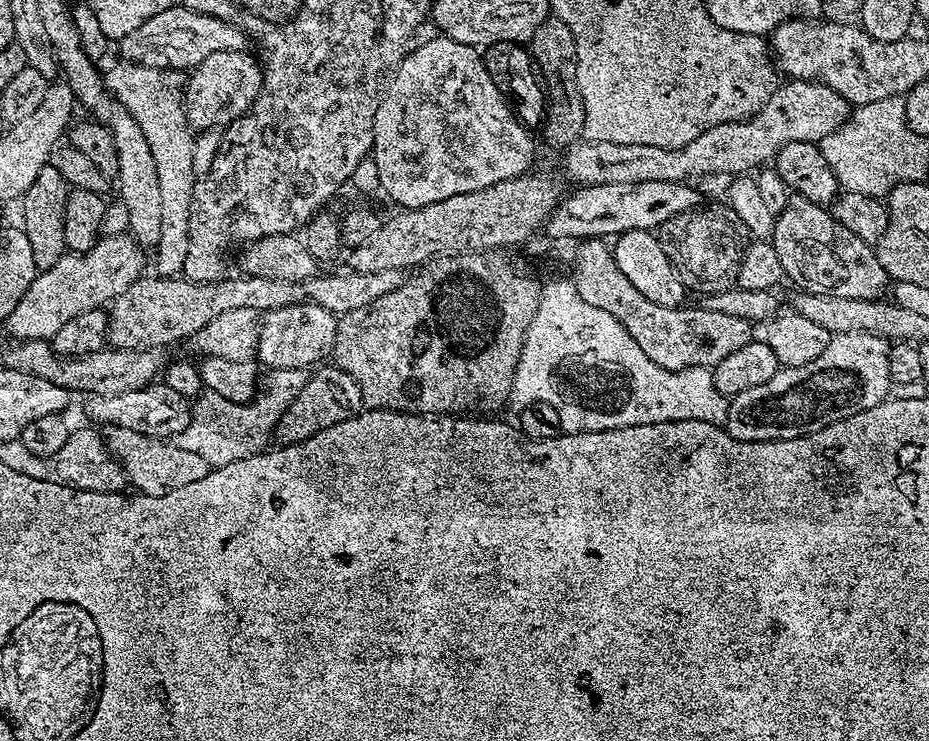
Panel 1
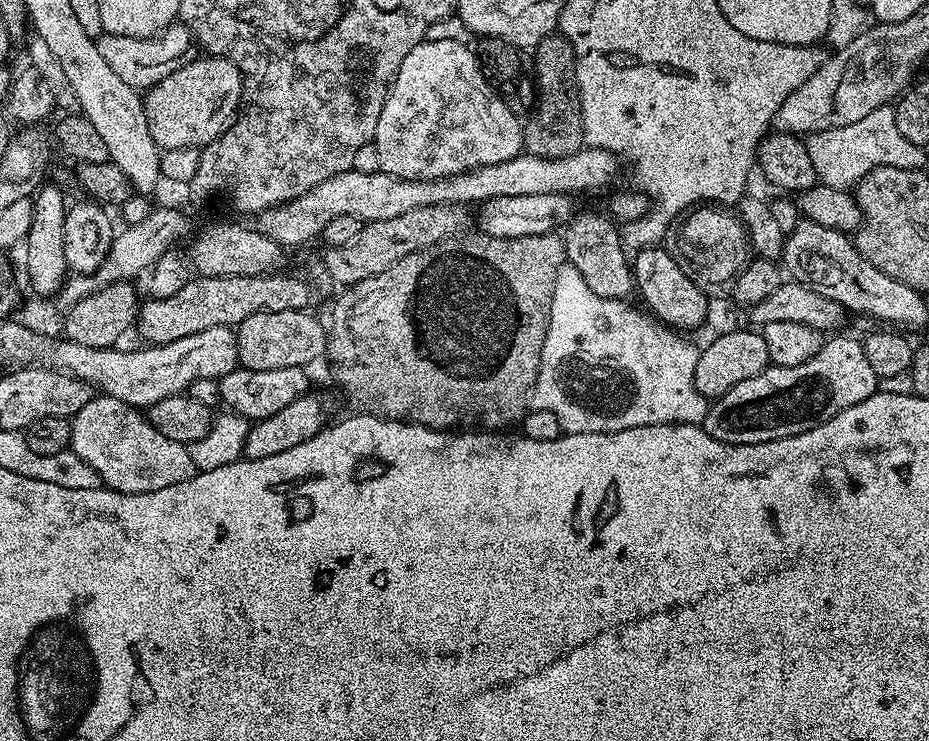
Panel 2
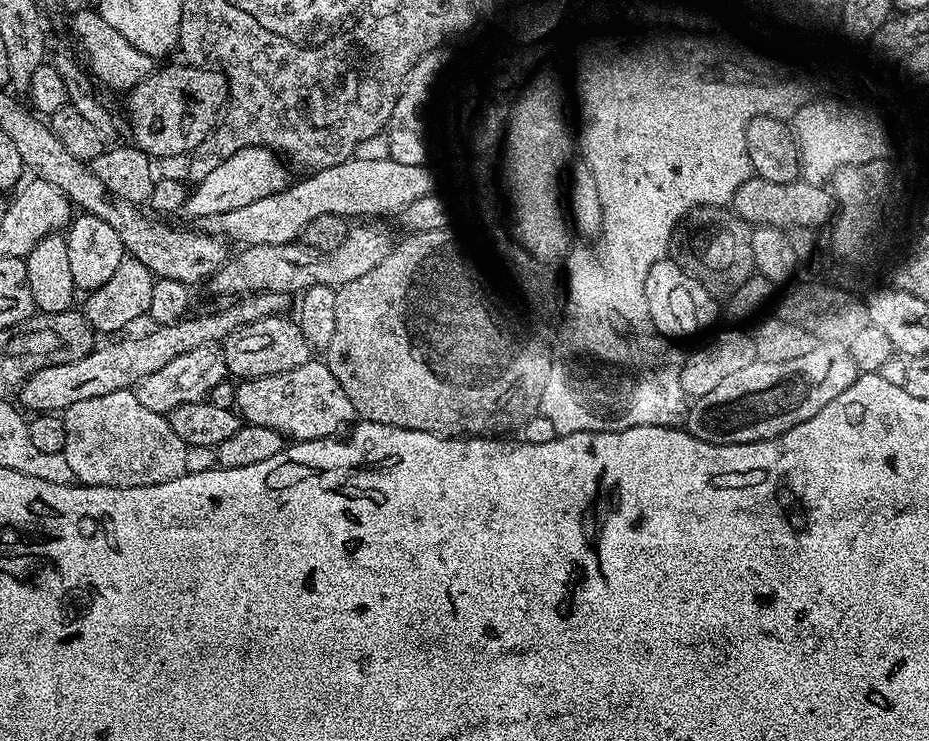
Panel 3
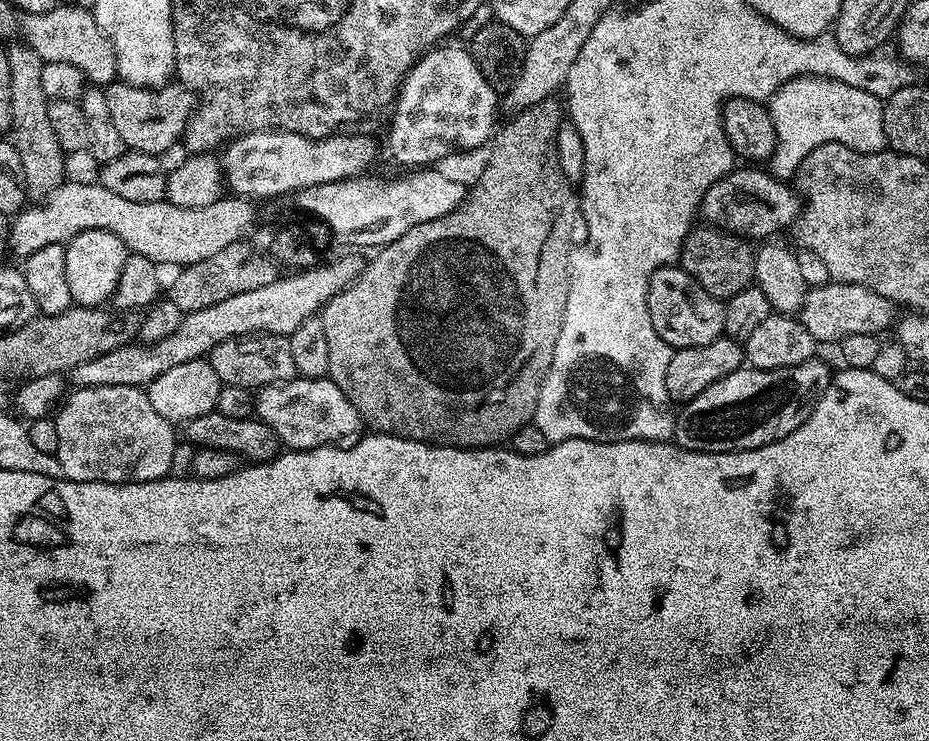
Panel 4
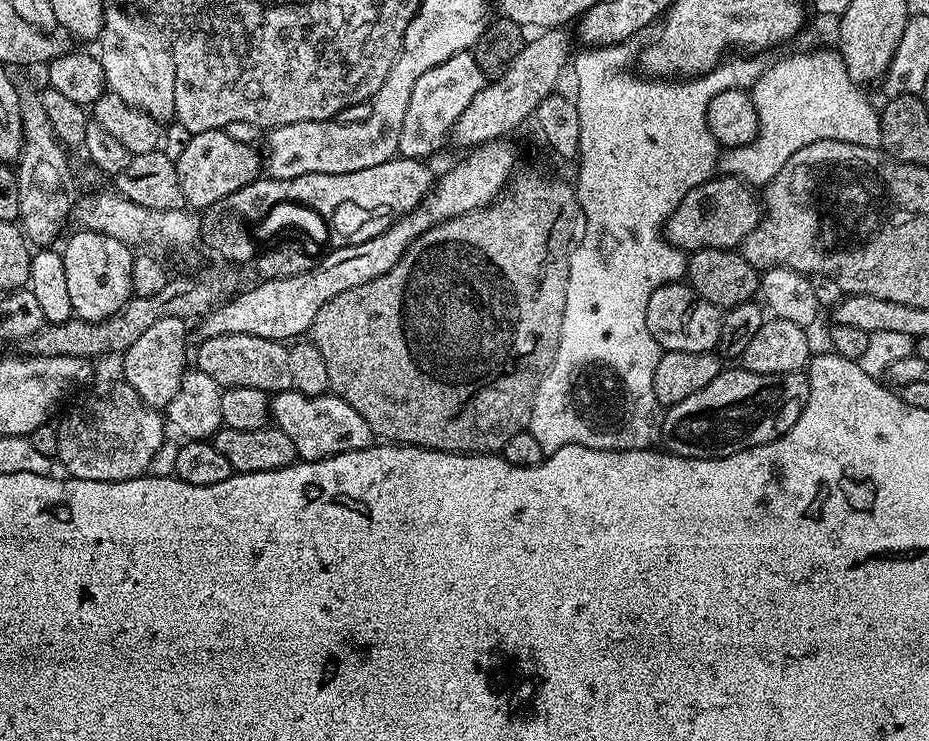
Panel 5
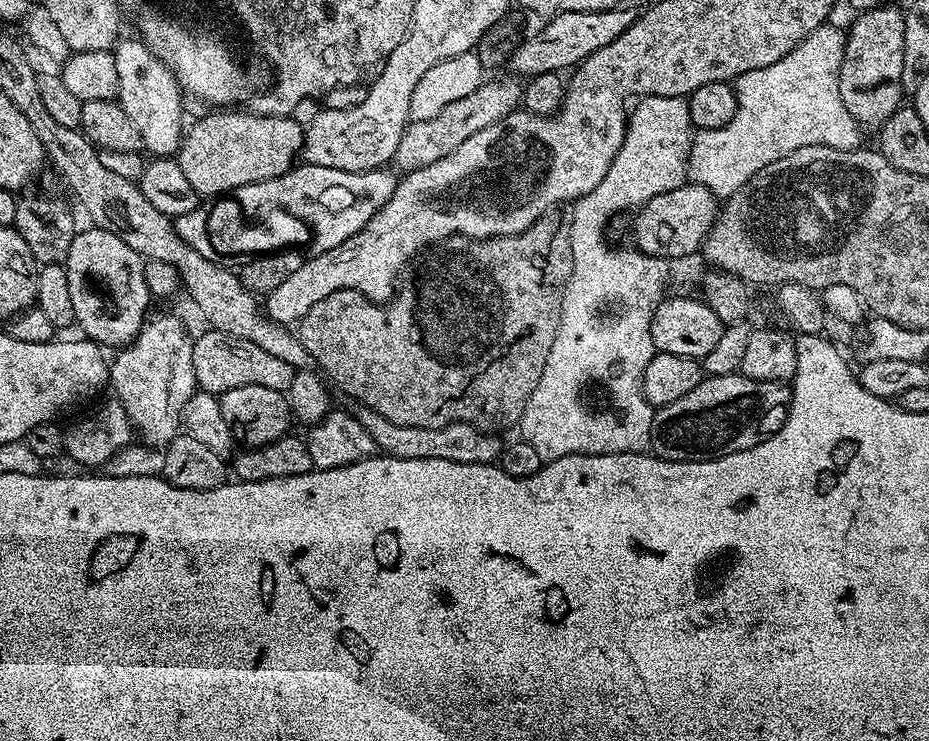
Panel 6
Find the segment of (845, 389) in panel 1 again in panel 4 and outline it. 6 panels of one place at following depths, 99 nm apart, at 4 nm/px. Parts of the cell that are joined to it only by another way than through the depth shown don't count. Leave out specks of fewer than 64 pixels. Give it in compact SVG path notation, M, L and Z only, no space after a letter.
M820 358L807 360L793 368L774 370L741 366L734 374L726 374L726 378L714 382L714 386L706 386L698 398L687 401L681 407L684 409L676 412L675 443L695 452L741 452L772 444L786 438L786 434L798 430L798 426L806 422L808 415L816 409L821 394L828 389L829 379L830 371Z

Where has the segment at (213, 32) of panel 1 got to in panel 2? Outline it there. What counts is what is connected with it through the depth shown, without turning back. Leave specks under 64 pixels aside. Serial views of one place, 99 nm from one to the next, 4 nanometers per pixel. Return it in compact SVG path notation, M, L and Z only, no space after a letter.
M179 22L171 24L165 32L159 32L157 36L150 38L130 38L109 32L99 37L98 43L102 58L109 64L110 70L114 70L114 74L118 74L118 78L122 78L126 86L137 90L152 88L162 82L166 74L174 74L174 70L187 64L194 56L192 31Z

